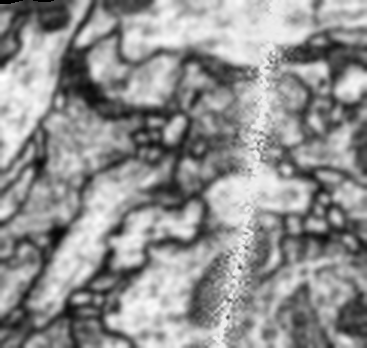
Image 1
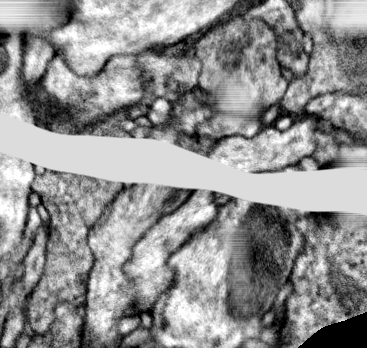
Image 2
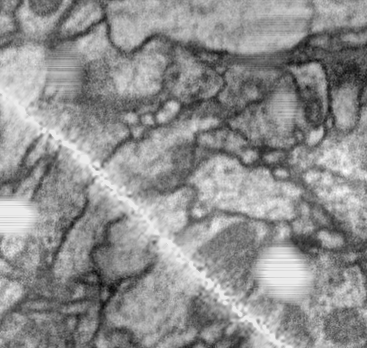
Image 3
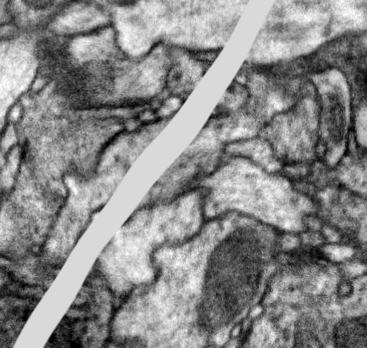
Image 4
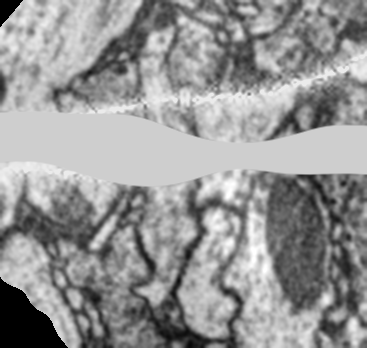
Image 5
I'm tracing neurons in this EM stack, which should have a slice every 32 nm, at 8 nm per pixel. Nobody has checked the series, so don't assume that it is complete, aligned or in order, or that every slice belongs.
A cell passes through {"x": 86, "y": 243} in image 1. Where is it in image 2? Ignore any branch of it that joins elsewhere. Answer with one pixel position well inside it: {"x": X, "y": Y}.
{"x": 124, "y": 224}

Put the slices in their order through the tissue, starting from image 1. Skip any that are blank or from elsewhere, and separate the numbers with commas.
1, 2, 3, 4, 5

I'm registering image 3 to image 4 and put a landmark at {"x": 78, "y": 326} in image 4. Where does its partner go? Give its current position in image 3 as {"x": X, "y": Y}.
{"x": 70, "y": 321}

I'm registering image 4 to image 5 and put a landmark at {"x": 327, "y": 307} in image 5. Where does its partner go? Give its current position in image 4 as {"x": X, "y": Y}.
{"x": 212, "y": 346}

